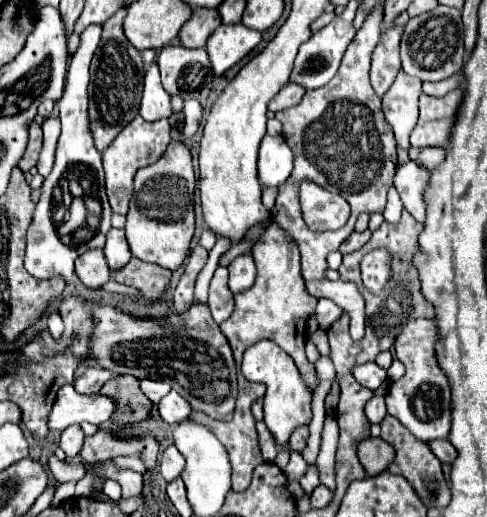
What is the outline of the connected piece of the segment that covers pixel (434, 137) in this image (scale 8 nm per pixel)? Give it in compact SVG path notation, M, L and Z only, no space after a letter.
M458 89L446 97L420 95L420 119L410 135L412 147L444 147L458 119Z

